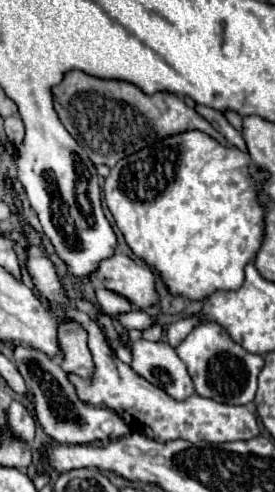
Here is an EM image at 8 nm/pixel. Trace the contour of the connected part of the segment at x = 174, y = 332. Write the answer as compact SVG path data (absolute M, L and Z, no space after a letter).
M194 314L194 316L190 316L190 318L176 320L176 322L168 324L168 328L166 328L168 344L170 344L172 348L176 348L176 346L186 338L186 334L190 334L190 330L192 330L196 324L200 324L200 322L202 322L202 318L200 318L198 314Z

